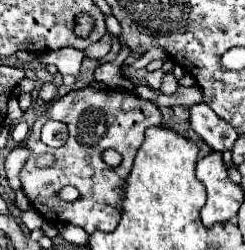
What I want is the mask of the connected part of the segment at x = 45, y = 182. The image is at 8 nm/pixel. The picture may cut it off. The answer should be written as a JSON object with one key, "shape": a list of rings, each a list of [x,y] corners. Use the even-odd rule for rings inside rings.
{"shape":[[[82,88],[82,90],[72,90],[68,92],[66,96],[62,96],[60,100],[56,100],[32,126],[30,130],[30,136],[26,140],[26,148],[30,150],[30,158],[26,162],[26,166],[22,168],[20,172],[20,180],[22,180],[22,192],[28,196],[30,204],[36,206],[36,210],[50,222],[62,222],[62,224],[74,224],[74,226],[80,226],[84,228],[88,234],[96,232],[96,230],[102,230],[102,232],[114,232],[116,224],[118,224],[118,202],[120,202],[120,196],[122,196],[122,184],[124,184],[124,178],[130,174],[130,168],[132,168],[132,162],[134,162],[134,156],[144,140],[144,132],[148,126],[160,126],[164,124],[162,122],[162,116],[160,116],[160,110],[148,102],[148,100],[142,100],[138,98],[136,94],[130,94],[126,90],[114,90],[114,88],[102,88],[102,90],[96,90],[96,88]],[[84,116],[84,142],[78,142],[78,126],[80,126],[80,118]],[[46,120],[58,120],[58,122],[64,122],[68,126],[68,142],[62,146],[62,148],[48,148],[44,142],[40,142],[40,128]],[[108,148],[114,148],[120,156],[122,156],[122,164],[116,166],[116,168],[110,168],[104,160],[102,160],[102,154],[104,150]],[[44,152],[52,152],[56,156],[56,162],[54,166],[50,168],[36,168],[34,166],[34,160],[38,154],[44,154]],[[72,184],[80,194],[82,198],[76,200],[76,202],[62,202],[58,198],[58,192],[60,188]]]}

